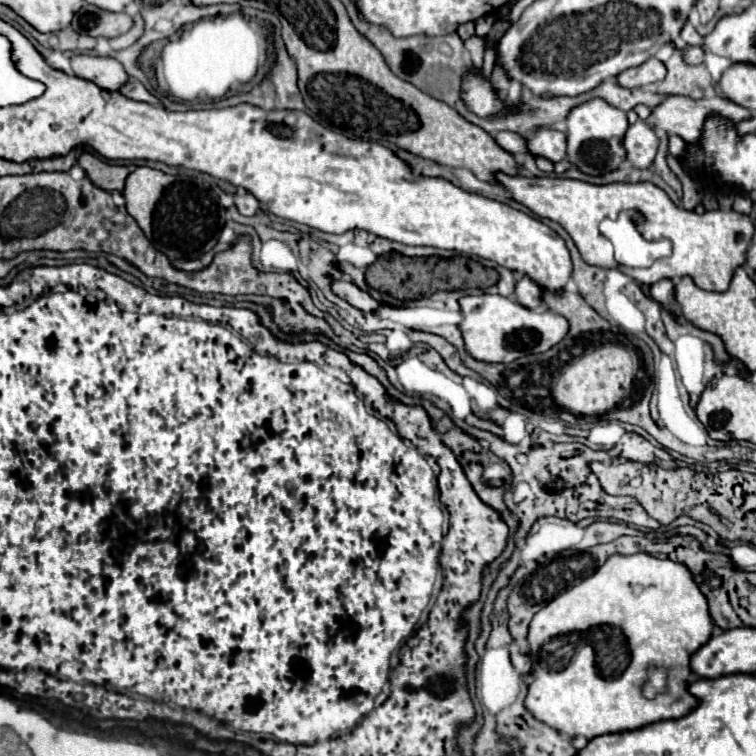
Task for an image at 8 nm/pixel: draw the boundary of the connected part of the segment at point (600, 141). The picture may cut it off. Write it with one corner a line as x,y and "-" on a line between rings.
594,98
578,108
574,108
568,116
568,160
580,172
588,176
602,176
612,170
618,170
626,160
626,150
622,148
622,136
628,128
628,116
624,110
618,110
606,104
600,98

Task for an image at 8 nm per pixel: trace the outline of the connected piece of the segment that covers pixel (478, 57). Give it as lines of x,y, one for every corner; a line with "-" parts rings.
472,36
466,40
466,50
472,54
472,64
474,64
474,72
480,72
482,68
482,58
484,58
484,38

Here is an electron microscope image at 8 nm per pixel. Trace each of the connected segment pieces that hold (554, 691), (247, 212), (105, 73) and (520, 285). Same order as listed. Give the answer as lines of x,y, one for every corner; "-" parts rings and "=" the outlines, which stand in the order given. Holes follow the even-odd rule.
632,554
632,556
610,556
606,560
606,564
596,570
592,576
588,576
586,580
582,580
578,586
570,588
568,592
556,596
550,604
546,604
546,608
542,608
540,612
534,614
530,626
528,626
528,634
526,640
530,644
528,656
532,660
532,682
528,684
528,694
526,694
526,710
540,722
548,724
550,728
568,734
568,736
584,736
584,738
594,738
600,734
612,734
612,732
624,732
624,730
636,730
642,726
648,726
652,722
658,720
670,720
670,718
682,718
686,716
694,706
696,706
696,698
688,692
688,678
690,678
690,654
694,654
702,644
708,642
710,632
714,628
714,622
708,614
708,604
706,598
702,596
702,592
698,590
696,582
692,580
688,568
684,564
672,562
668,558
654,558
648,554
-
652,666
662,666
668,672
668,680
666,680
666,688
664,692
660,692
656,698
646,698
642,694
642,686
646,682
646,674
=
238,192
238,194
234,194
234,200
236,200
238,212
244,214
244,216
254,216
254,214
260,210
258,200
256,200
252,194
248,194
248,192
=
76,54
76,56
70,56
70,66
78,78
90,80
106,90
118,90
124,82
130,80
122,64
114,58
=
522,276
518,282
516,282
516,288
514,288
514,298
518,304
530,308
530,310
536,310
542,306
542,290
540,286
536,286
528,276

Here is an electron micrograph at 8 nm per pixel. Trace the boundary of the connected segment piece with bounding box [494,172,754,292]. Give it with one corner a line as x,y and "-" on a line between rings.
504,172
494,174
494,180
506,192
510,192
516,202
524,204
534,214
562,224
566,232
572,236
586,264
594,264
600,268
620,268
620,266
614,260
610,242
600,236
598,224
604,218
618,218
618,214
624,210
640,208
646,224
658,224
658,238
662,236
670,238
674,244
672,256
656,260
646,270
634,270
632,274
628,274
630,278
642,284
654,284
662,278
674,280
674,278
690,276
698,288
722,292
728,288
728,280
732,278
732,272
746,262
746,250
754,234
754,222
748,216
738,214
734,210
706,210
704,214
698,214
694,210
684,210
676,206
670,200
670,196
662,188
654,186
652,182
594,186
588,182
568,180
568,178
546,178
546,176
526,178
526,176
508,176

